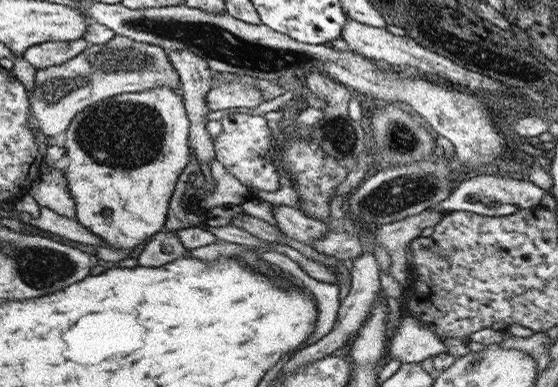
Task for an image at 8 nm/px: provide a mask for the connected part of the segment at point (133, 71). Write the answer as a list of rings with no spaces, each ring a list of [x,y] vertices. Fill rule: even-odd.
[[[115,35],[107,44],[87,47],[63,64],[35,70],[33,89],[28,95],[30,110],[27,122],[33,137],[44,140],[65,132],[71,120],[83,108],[99,100],[161,85],[169,85],[183,96],[183,86],[180,85],[178,73],[172,68],[164,48]]]

